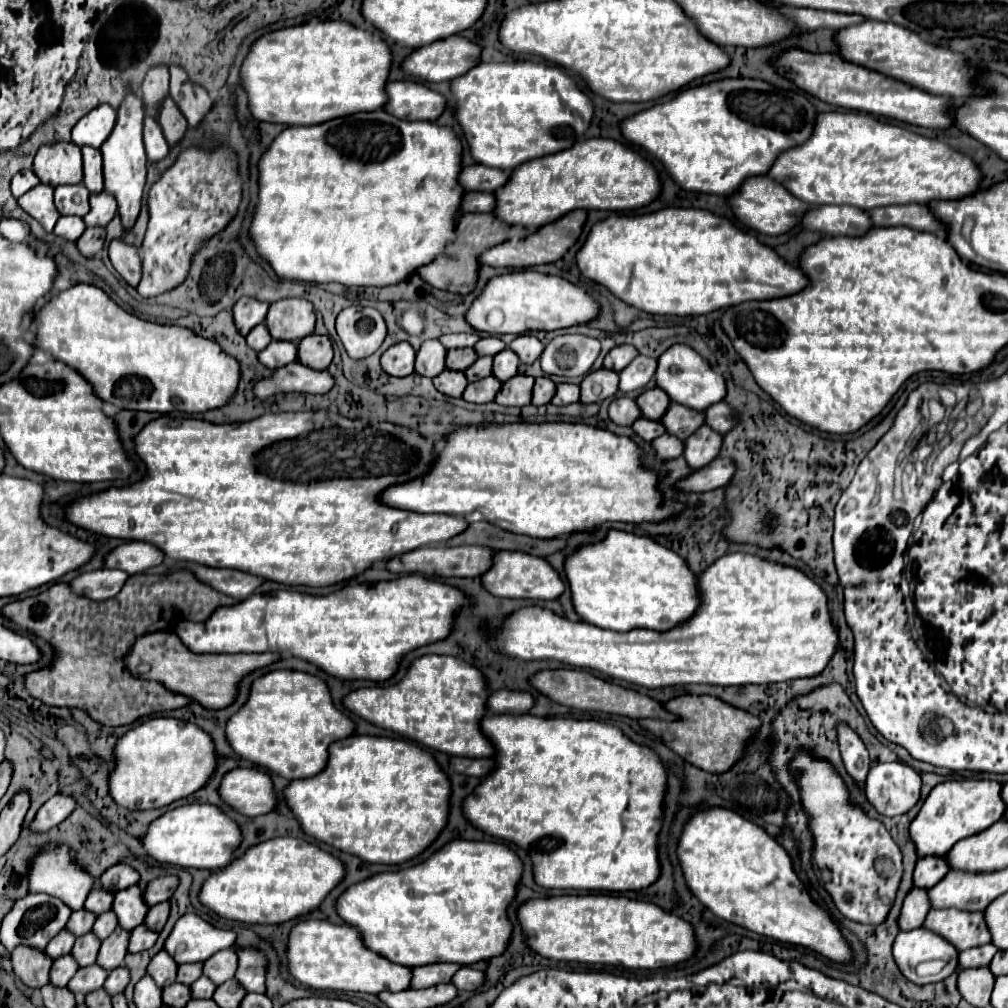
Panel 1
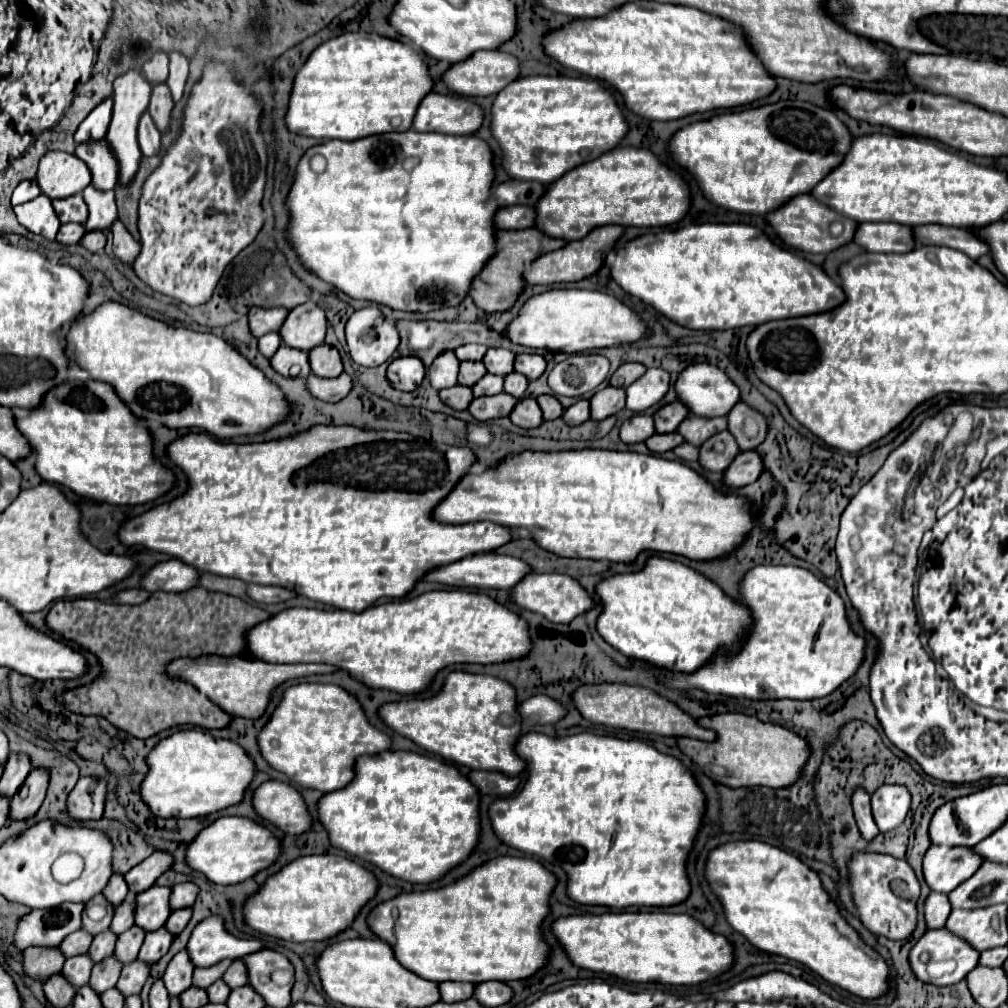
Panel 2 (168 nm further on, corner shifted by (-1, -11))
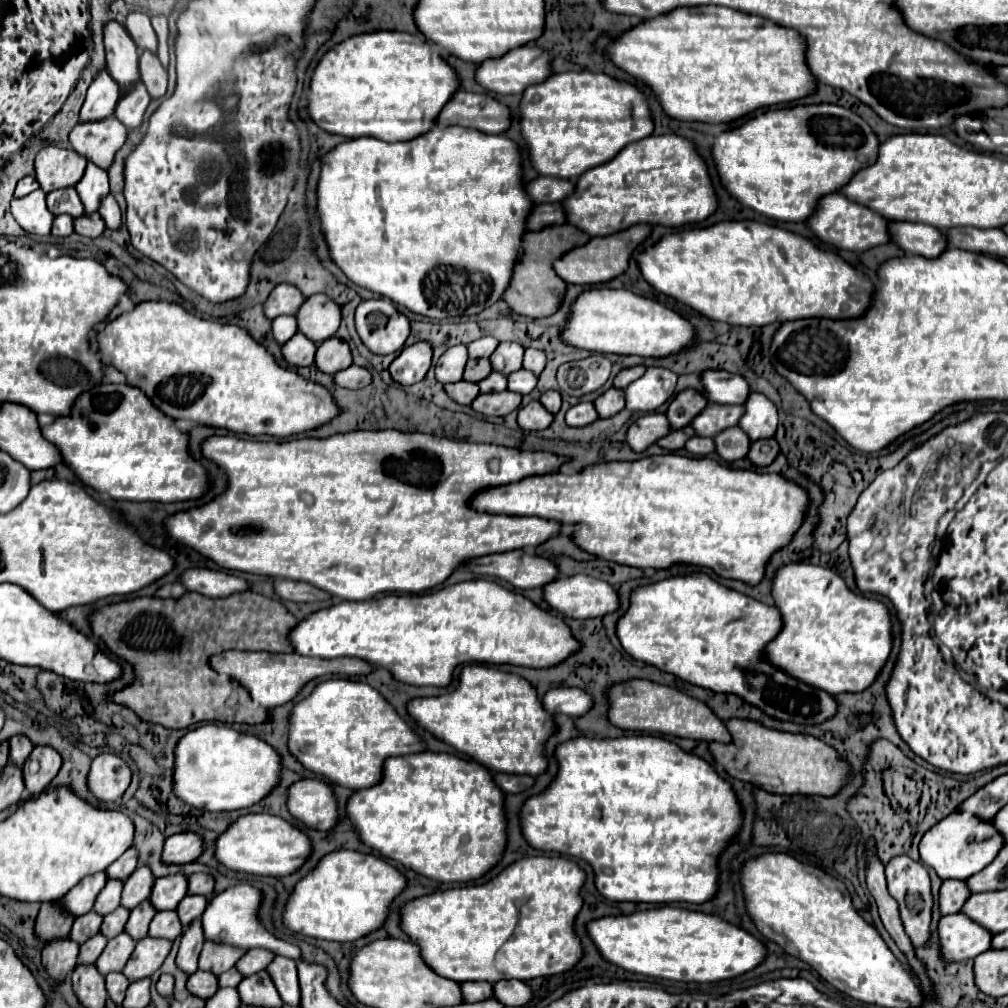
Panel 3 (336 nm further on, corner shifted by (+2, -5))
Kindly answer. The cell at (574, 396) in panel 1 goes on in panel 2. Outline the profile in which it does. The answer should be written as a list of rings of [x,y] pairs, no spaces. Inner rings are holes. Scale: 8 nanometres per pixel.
[[[579,400],[571,408],[567,408],[565,414],[563,414],[563,420],[569,426],[579,426],[579,424],[587,422],[589,420],[589,402],[587,400]]]

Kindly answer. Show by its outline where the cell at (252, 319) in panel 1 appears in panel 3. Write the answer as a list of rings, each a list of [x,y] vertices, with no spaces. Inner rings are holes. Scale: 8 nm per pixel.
[[[278,284],[264,302],[264,316],[268,320],[274,320],[284,314],[296,314],[296,310],[300,308],[302,302],[304,302],[304,298],[294,286]]]

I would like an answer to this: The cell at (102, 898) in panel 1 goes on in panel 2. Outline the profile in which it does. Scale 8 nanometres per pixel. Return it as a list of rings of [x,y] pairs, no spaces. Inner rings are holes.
[[[113,874],[111,880],[107,882],[107,886],[103,888],[103,894],[107,896],[107,900],[111,900],[113,906],[121,904],[121,902],[125,900],[125,896],[129,894],[129,890],[127,890],[127,882],[125,882],[123,874]]]

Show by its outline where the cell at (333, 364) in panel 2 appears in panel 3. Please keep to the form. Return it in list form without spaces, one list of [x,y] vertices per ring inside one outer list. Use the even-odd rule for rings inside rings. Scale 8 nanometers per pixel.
[[[328,338],[316,348],[316,358],[314,358],[318,370],[326,374],[340,372],[352,364],[352,354],[350,348],[344,340],[338,338]]]

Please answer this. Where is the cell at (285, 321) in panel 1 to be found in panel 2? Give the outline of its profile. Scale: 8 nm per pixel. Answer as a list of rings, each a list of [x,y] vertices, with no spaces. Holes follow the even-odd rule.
[[[305,302],[293,308],[279,330],[283,344],[309,352],[311,348],[323,344],[327,334],[325,310],[315,302]]]

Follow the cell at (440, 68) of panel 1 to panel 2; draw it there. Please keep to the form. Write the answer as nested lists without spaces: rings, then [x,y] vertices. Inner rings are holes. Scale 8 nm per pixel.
[[[483,50],[465,62],[453,64],[445,72],[443,82],[463,96],[495,96],[519,76],[521,64],[515,56],[501,50]]]

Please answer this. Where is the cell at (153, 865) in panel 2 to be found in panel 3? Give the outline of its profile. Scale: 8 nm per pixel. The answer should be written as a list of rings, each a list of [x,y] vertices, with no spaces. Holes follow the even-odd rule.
[[[182,832],[166,838],[162,848],[164,864],[186,864],[194,862],[202,852],[202,838],[192,832]]]

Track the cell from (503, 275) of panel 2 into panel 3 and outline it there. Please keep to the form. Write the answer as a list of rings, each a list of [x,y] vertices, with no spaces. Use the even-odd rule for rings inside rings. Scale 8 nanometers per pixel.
[[[570,224],[548,226],[544,230],[538,230],[538,234],[536,232],[526,232],[524,234],[524,246],[522,246],[522,258],[516,262],[514,272],[512,272],[512,280],[508,284],[508,290],[504,292],[504,298],[502,298],[508,304],[508,308],[516,314],[524,314],[524,316],[530,316],[530,318],[542,318],[542,316],[550,316],[552,312],[556,312],[566,284],[554,274],[552,264],[564,252],[568,252],[576,246],[582,246],[588,240],[590,240],[588,234],[584,234],[582,230],[578,230]]]

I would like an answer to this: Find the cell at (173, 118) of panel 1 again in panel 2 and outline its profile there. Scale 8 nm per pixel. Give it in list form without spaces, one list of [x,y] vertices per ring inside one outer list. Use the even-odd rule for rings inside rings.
[[[155,84],[153,94],[151,94],[151,102],[149,102],[149,112],[161,132],[167,130],[171,110],[173,110],[173,98],[171,98],[167,84]]]

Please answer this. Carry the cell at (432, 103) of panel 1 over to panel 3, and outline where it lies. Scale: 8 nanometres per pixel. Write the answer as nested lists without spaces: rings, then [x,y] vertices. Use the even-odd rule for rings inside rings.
[[[454,92],[434,124],[464,126],[488,134],[500,134],[508,128],[508,122],[510,122],[508,108],[494,100],[490,94]]]

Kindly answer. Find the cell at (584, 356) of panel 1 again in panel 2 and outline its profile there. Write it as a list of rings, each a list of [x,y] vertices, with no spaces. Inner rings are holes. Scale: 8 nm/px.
[[[601,354],[569,356],[549,374],[549,388],[561,396],[583,396],[595,390],[609,374],[609,360]]]

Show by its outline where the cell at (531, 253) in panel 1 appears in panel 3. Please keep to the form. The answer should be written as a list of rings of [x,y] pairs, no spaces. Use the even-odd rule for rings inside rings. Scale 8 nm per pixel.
[[[634,224],[622,232],[610,234],[610,236],[602,236],[602,238],[592,238],[590,242],[586,242],[580,248],[574,248],[570,252],[566,252],[558,262],[554,262],[554,272],[568,284],[600,284],[600,282],[608,282],[614,276],[622,274],[628,266],[628,258],[630,258],[630,240],[632,240],[632,250],[650,234],[650,226],[648,224]]]

